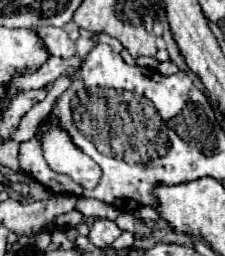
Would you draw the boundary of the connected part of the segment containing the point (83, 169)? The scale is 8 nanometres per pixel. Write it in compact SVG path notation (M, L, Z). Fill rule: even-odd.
M50 128L44 134L42 146L44 146L44 158L54 172L68 174L74 182L78 182L82 188L88 188L88 190L98 186L98 182L102 178L100 166L90 156L80 152L70 142L70 138L64 130Z

